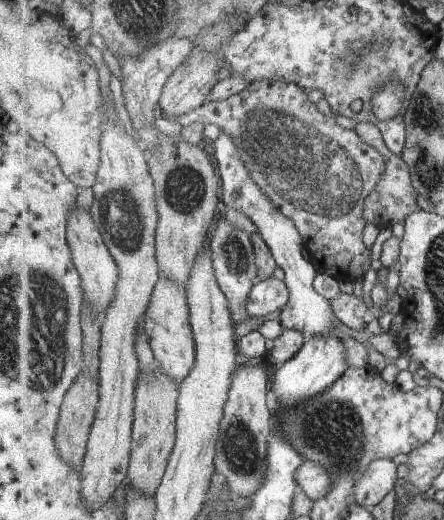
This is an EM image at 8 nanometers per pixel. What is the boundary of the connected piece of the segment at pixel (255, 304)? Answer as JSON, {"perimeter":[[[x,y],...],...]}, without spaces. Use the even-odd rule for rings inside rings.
{"perimeter":[[[271,277],[259,281],[249,298],[247,310],[251,317],[269,316],[287,306],[290,301],[290,290],[285,278],[279,280],[279,278]]]}

